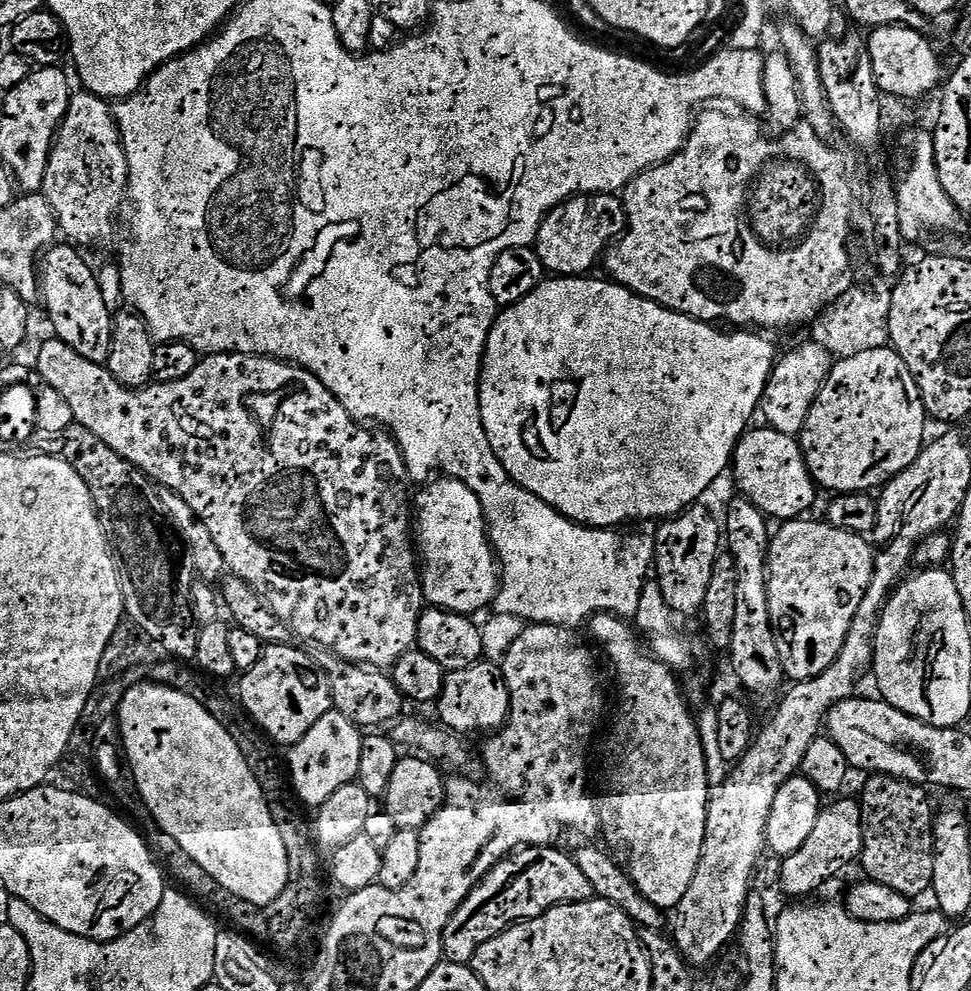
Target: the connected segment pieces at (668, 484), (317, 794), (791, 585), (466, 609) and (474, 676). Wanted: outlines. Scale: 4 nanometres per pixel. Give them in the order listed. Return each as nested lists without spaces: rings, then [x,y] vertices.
[[[561,276],[559,278],[545,279],[532,293],[521,298],[517,304],[505,307],[497,315],[496,323],[492,325],[492,333],[488,336],[488,346],[484,354],[484,366],[480,381],[480,413],[482,414],[484,429],[490,438],[490,446],[494,450],[494,454],[498,454],[498,458],[502,462],[502,466],[506,466],[510,478],[514,482],[518,482],[530,494],[542,498],[542,502],[546,502],[554,510],[561,512],[567,520],[573,520],[576,524],[587,524],[589,528],[606,528],[609,530],[615,529],[617,526],[624,526],[620,524],[626,523],[627,520],[656,520],[655,522],[663,522],[673,516],[679,516],[685,508],[693,507],[699,501],[696,499],[723,472],[727,473],[729,471],[736,454],[736,444],[739,442],[740,437],[749,431],[750,425],[753,423],[753,421],[751,422],[752,415],[757,415],[760,401],[764,399],[764,391],[768,385],[768,379],[772,377],[772,370],[778,359],[778,351],[776,352],[775,346],[764,337],[767,335],[757,334],[752,330],[724,330],[728,332],[715,332],[712,329],[715,327],[711,323],[672,312],[668,308],[663,308],[658,302],[647,300],[645,296],[634,294],[629,288],[623,288],[621,284],[617,284],[611,279],[592,279],[583,276]]]
[[[333,710],[318,718],[308,733],[291,745],[289,752],[292,753],[288,756],[288,764],[286,760],[286,768],[290,773],[290,787],[301,805],[309,804],[312,810],[318,810],[337,790],[359,777],[364,737],[359,724]]]
[[[801,518],[781,523],[777,527],[780,528],[777,532],[775,529],[768,548],[768,601],[770,602],[770,614],[772,615],[772,623],[777,637],[781,643],[780,656],[784,659],[784,674],[792,682],[809,680],[815,676],[820,676],[832,665],[834,658],[838,658],[838,654],[846,642],[846,634],[850,630],[850,622],[854,622],[854,614],[858,614],[858,606],[862,606],[862,600],[866,598],[866,592],[872,582],[872,575],[875,570],[874,548],[865,537],[856,536],[853,532],[847,532],[846,530],[838,530],[833,524],[827,522],[819,524],[816,520],[808,519],[812,518]]]
[[[436,478],[421,487],[414,500],[418,519],[414,524],[414,540],[418,545],[418,556],[422,561],[422,583],[424,599],[433,608],[444,608],[447,612],[477,614],[495,601],[496,593],[502,587],[502,569],[492,546],[488,523],[484,520],[482,502],[470,486],[460,480]]]
[[[481,662],[474,666],[466,666],[466,670],[447,673],[442,694],[434,705],[434,711],[440,715],[439,723],[449,732],[499,732],[507,724],[508,716],[512,713],[512,695],[504,677],[503,667],[499,663]]]

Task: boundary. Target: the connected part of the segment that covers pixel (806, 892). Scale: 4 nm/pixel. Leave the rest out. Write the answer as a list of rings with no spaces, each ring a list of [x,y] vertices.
[[[836,800],[832,805],[821,807],[818,814],[818,822],[814,822],[814,831],[810,838],[806,838],[805,845],[794,854],[783,857],[780,868],[780,884],[788,896],[812,896],[823,884],[828,884],[843,868],[855,865],[860,858],[860,852],[864,848],[864,810],[859,803],[852,800]]]

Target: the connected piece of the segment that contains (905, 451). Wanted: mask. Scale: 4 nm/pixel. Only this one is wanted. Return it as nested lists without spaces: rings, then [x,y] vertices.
[[[887,346],[885,348],[868,350],[865,353],[857,354],[845,360],[837,359],[833,363],[832,373],[828,375],[828,381],[822,386],[822,390],[818,394],[818,398],[814,402],[810,414],[806,418],[804,431],[800,433],[798,439],[800,441],[800,449],[804,451],[804,461],[808,467],[808,472],[821,489],[829,488],[829,493],[832,494],[843,494],[846,492],[871,493],[873,491],[872,488],[877,487],[876,489],[879,489],[887,484],[888,481],[894,479],[902,470],[909,468],[920,457],[921,450],[926,446],[924,427],[927,424],[930,424],[930,417],[924,411],[922,393],[920,393],[920,387],[914,378],[914,374],[910,374],[910,366],[906,366],[906,362],[902,362],[902,358],[898,355],[895,348]]]

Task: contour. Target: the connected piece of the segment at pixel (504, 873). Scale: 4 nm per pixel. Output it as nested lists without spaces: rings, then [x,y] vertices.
[[[559,847],[547,848],[521,848],[515,854],[503,860],[484,881],[475,888],[464,900],[462,906],[456,911],[451,922],[444,931],[444,954],[451,963],[471,965],[474,954],[482,942],[490,942],[498,934],[502,934],[513,924],[519,924],[522,920],[533,920],[544,913],[556,908],[559,904],[577,904],[583,900],[591,900],[594,889],[590,886],[590,878],[582,874],[582,870],[576,865],[575,859],[564,852],[559,852]]]

